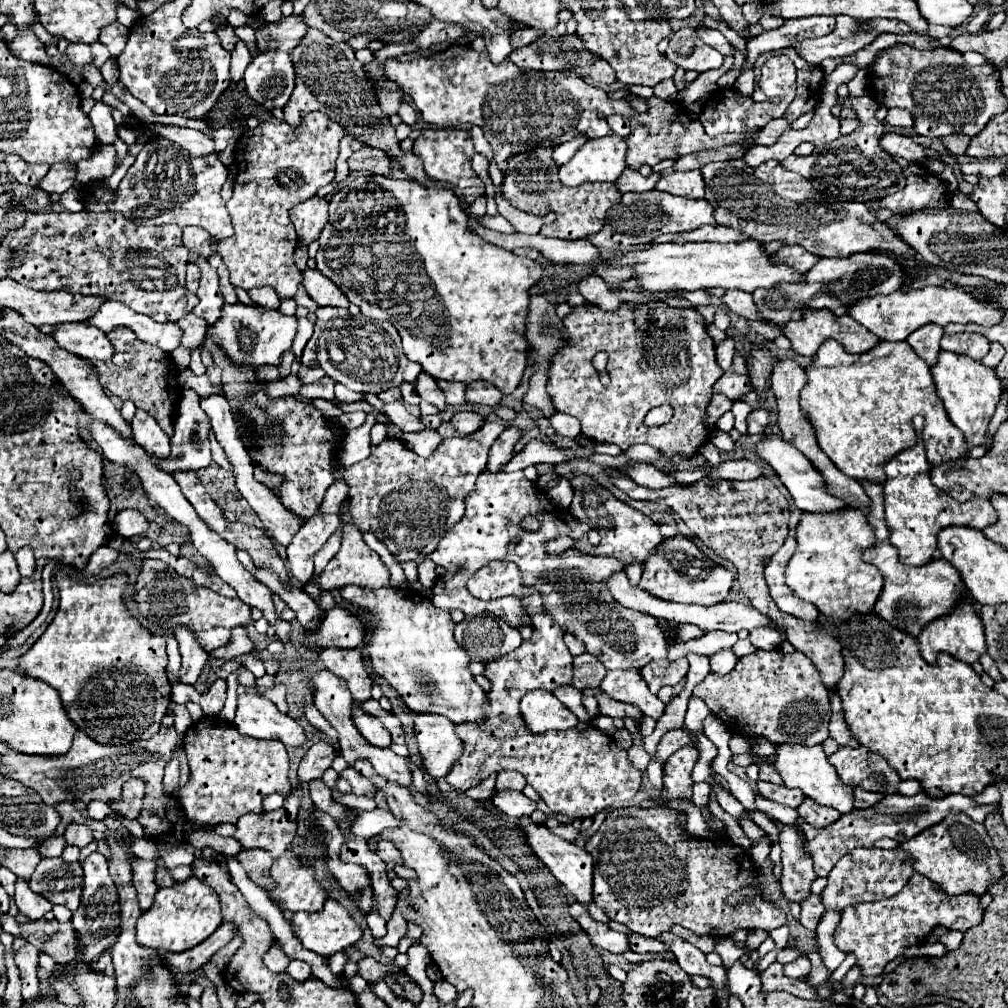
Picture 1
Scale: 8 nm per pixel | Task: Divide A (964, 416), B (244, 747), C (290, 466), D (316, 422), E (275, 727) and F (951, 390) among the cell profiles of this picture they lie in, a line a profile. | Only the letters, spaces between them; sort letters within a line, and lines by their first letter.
A F
B
C D
E

